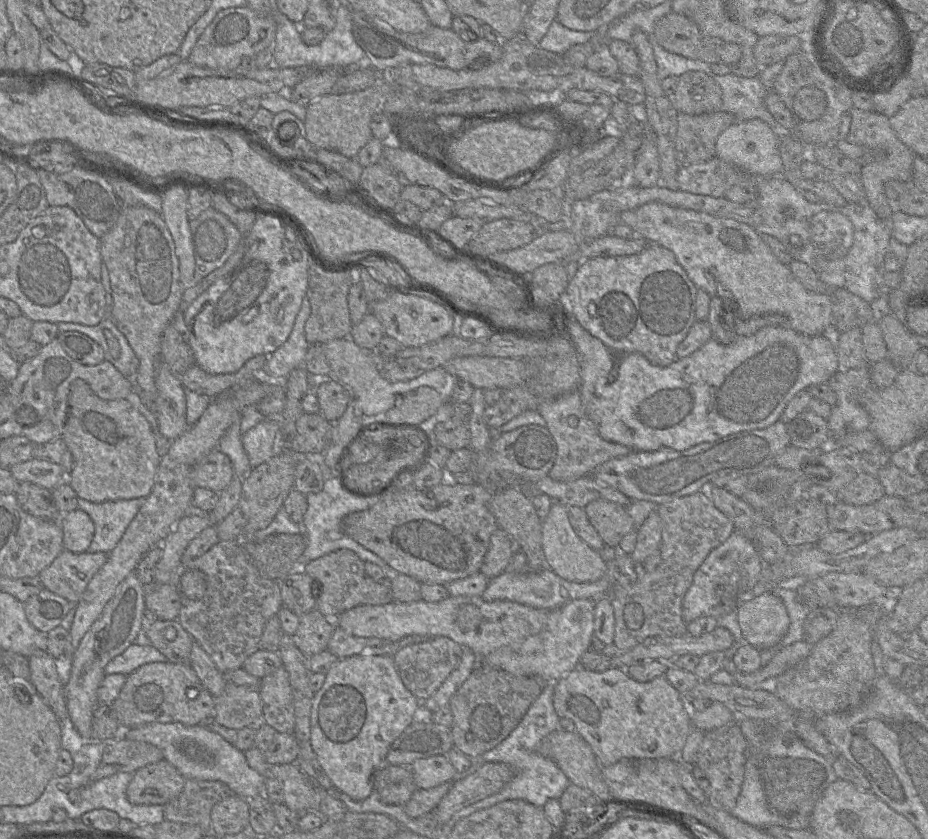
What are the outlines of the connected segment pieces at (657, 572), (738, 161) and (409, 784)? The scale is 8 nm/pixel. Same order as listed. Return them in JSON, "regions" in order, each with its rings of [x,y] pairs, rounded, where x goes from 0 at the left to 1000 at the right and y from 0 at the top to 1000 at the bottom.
{"regions":[[[[754,584],[741,591],[726,594],[720,598],[709,602],[707,609],[709,610],[713,623],[713,644],[711,650],[710,673],[704,682],[695,681],[694,688],[679,700],[659,698],[657,702],[657,716],[662,726],[663,737],[663,754],[659,769],[659,776],[662,777],[678,776],[700,759],[731,759],[740,754],[740,743],[738,743],[735,737],[735,718],[740,703],[746,696],[748,684],[759,670],[761,664],[765,660],[765,658],[781,646],[792,632],[789,621],[768,601],[765,589],[762,584]]],[[[818,142],[794,145],[783,153],[773,166],[772,186],[811,211],[843,210],[838,163],[830,150]]],[[[413,912],[404,923],[403,940],[417,959],[438,959],[449,942],[442,914]]]]}

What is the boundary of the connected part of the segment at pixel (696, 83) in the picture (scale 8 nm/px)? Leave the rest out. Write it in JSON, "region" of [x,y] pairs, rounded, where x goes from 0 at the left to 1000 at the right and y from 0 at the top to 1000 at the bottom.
{"region":[[[740,85],[730,94],[722,120],[731,135],[754,137],[777,132],[778,105],[756,85]]]}

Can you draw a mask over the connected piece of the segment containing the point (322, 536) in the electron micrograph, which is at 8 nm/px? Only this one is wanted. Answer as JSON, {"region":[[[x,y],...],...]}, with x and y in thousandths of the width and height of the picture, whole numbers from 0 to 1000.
{"region":[[[363,566],[351,570],[348,583],[343,588],[335,588],[330,591],[332,605],[327,617],[327,623],[317,623],[310,615],[305,604],[301,607],[294,621],[283,632],[276,633],[268,638],[268,645],[281,645],[295,636],[329,636],[331,640],[331,652],[320,669],[320,677],[325,678],[331,671],[343,666],[351,660],[365,654],[375,654],[380,657],[391,670],[400,670],[408,675],[414,683],[423,690],[426,682],[414,667],[405,660],[392,653],[383,644],[374,639],[367,629],[369,619],[375,613],[397,607],[401,602],[404,592],[386,592],[374,585],[367,578]]]}

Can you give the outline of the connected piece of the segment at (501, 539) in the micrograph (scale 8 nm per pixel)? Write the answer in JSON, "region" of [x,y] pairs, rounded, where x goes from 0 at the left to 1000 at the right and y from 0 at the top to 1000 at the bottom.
{"region":[[[540,629],[534,631],[529,640],[517,683],[527,691],[548,678],[550,669],[556,658],[556,651],[551,640]]]}

